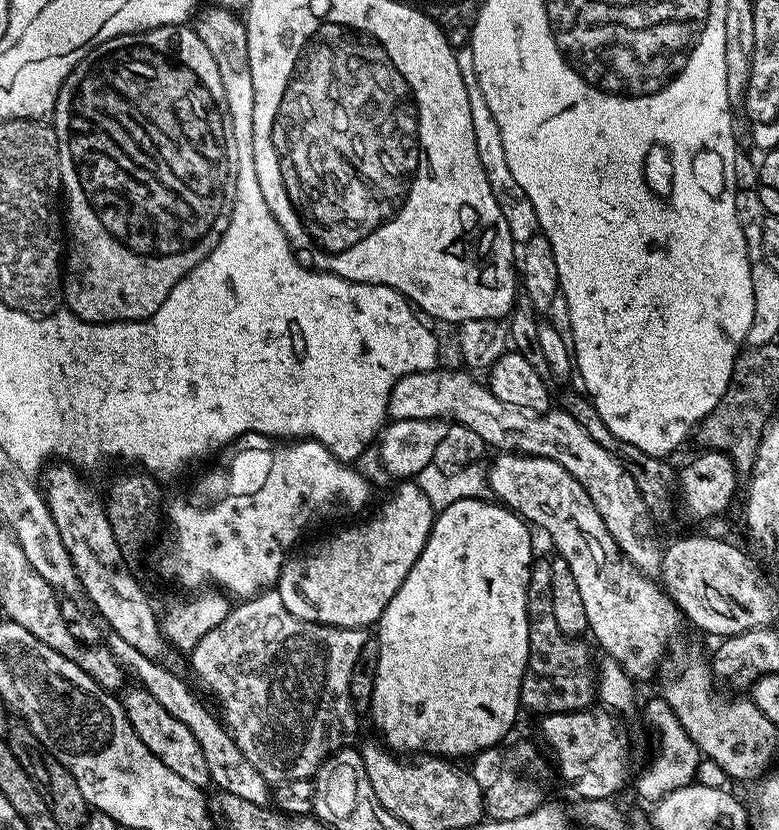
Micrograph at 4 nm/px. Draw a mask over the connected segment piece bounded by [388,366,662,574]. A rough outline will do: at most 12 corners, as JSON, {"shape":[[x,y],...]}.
{"shape":[[471,371],[403,376],[392,420],[451,418],[489,449],[566,466],[641,572],[654,517],[615,452],[566,411],[494,398]]}

